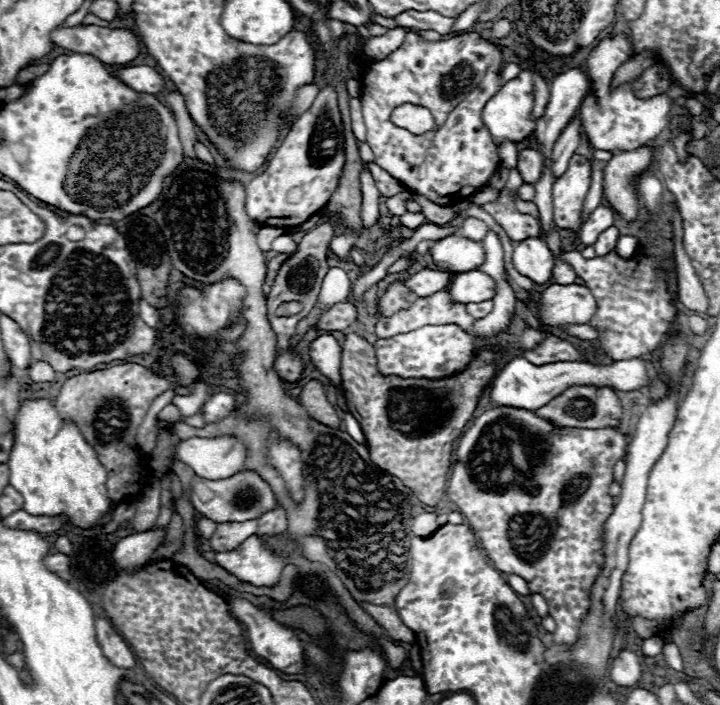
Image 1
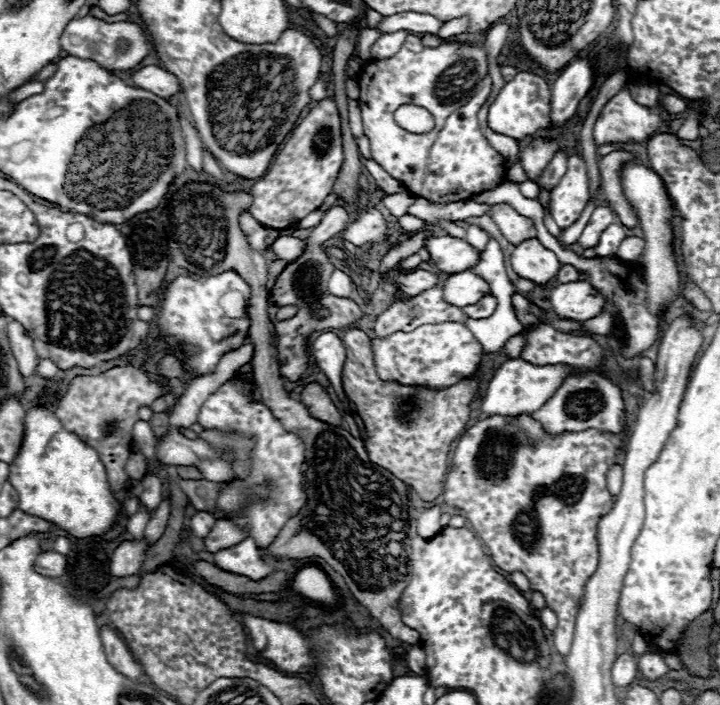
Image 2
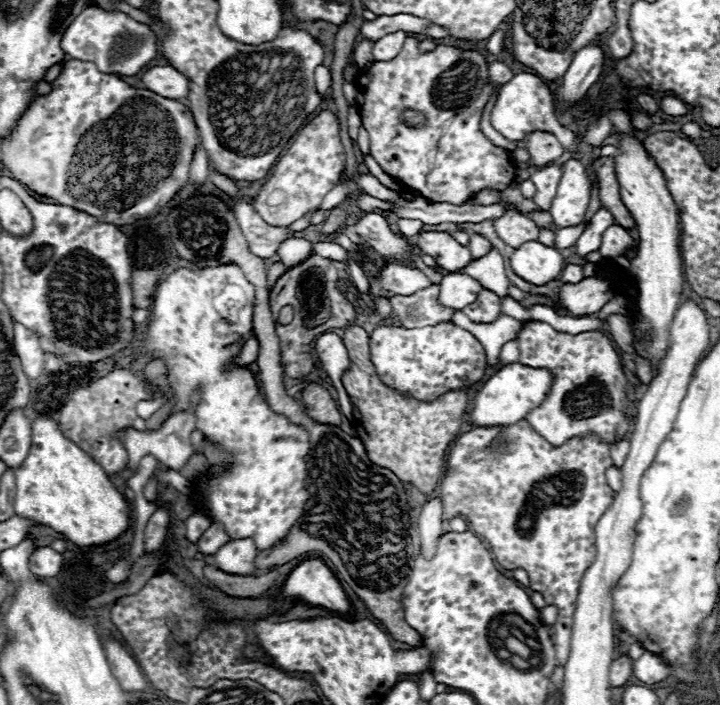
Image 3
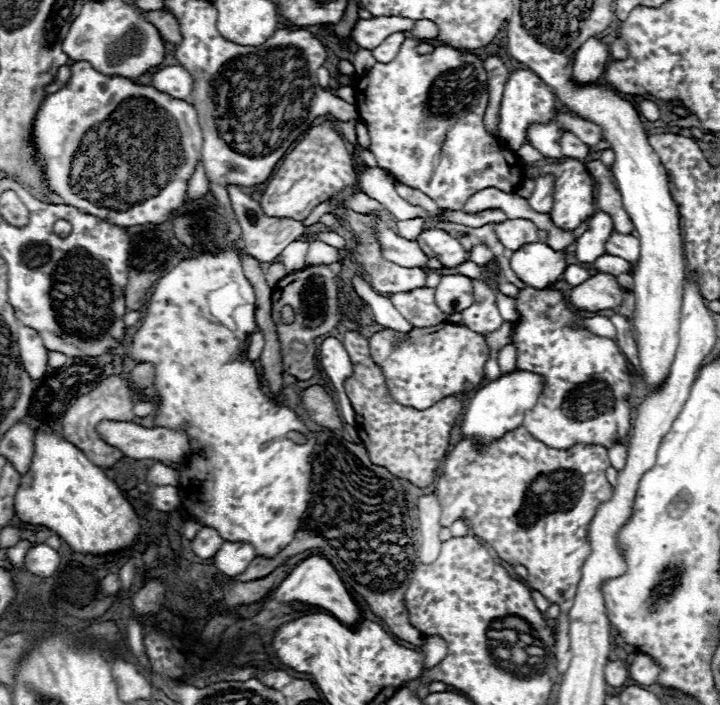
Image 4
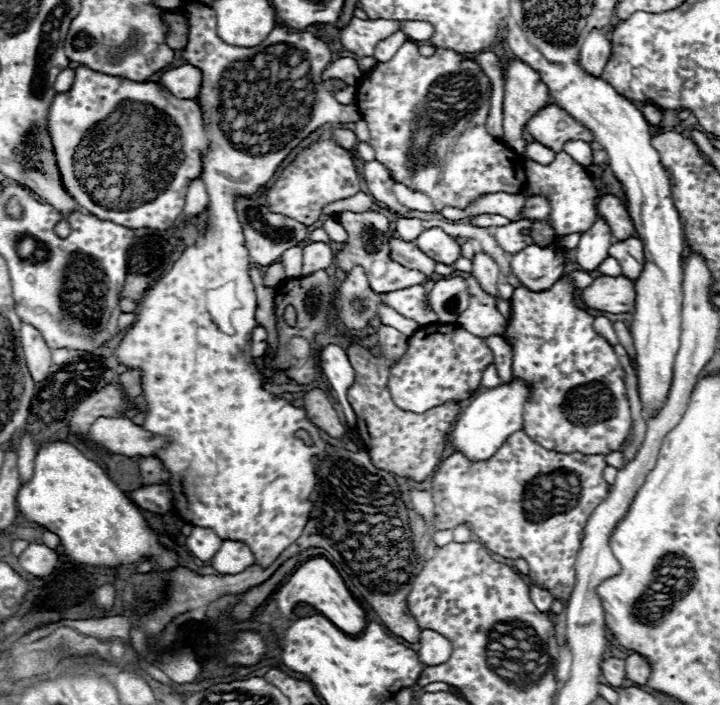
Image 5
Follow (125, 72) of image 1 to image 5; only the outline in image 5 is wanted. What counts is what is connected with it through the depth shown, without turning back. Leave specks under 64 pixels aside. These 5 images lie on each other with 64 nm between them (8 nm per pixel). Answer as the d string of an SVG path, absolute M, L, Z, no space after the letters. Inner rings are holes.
M184 64L184 66L178 66L178 68L166 70L160 76L158 82L164 88L168 88L174 96L178 96L182 100L192 100L192 98L198 96L200 80L202 80L200 70L194 68L194 66L190 66L190 64Z

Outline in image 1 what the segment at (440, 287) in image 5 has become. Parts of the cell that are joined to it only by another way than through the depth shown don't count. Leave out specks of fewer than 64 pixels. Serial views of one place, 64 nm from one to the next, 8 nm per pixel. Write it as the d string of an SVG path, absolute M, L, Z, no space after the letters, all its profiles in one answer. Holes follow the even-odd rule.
M470 270L470 272L460 272L454 276L450 282L448 292L452 294L454 300L458 302L482 302L482 300L492 300L496 294L496 282L492 276L480 272L480 270Z

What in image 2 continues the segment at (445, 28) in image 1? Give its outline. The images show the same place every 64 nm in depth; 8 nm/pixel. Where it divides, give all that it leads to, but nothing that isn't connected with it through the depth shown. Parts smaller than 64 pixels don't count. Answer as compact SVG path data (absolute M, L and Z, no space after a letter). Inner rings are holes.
M400 12L394 16L384 16L384 20L376 26L382 32L396 32L406 28L408 32L430 32L436 34L440 30L440 20L430 14L418 14L418 12Z

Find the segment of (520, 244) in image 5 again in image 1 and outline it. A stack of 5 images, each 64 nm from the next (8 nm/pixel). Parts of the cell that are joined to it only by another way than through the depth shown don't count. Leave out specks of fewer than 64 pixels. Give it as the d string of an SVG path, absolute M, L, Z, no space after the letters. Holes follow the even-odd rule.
M518 170L508 172L508 182L500 190L498 198L494 202L482 204L482 208L494 216L494 220L506 230L510 240L526 240L526 238L540 238L540 226L538 220L530 214L522 214L516 210L514 204L514 194L522 186L522 178Z

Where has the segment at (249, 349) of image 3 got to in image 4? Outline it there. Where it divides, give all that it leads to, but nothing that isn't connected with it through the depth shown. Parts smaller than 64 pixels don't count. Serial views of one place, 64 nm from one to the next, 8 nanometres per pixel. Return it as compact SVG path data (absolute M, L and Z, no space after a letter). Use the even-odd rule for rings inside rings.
M254 332L250 338L248 338L248 350L246 350L246 358L248 360L258 360L260 354L262 354L262 348L264 348L264 338L260 332Z

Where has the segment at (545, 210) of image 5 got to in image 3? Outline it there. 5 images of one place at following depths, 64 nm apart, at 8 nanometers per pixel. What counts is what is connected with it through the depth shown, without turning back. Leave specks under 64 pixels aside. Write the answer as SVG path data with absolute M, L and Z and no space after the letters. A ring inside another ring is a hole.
M550 164L550 166L544 166L542 170L534 172L530 178L532 182L536 184L536 196L534 196L534 202L542 208L542 210L548 210L550 208L550 202L556 194L556 186L560 182L560 176L562 176L562 164Z

